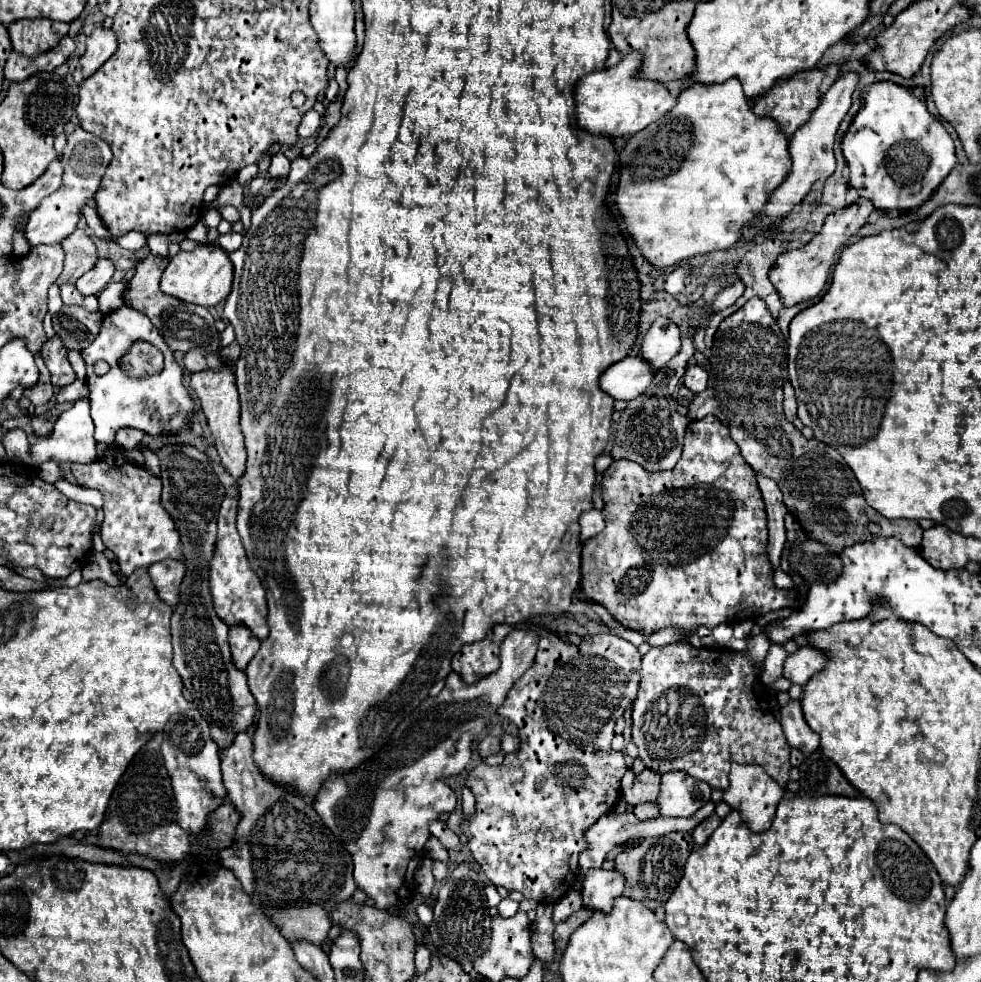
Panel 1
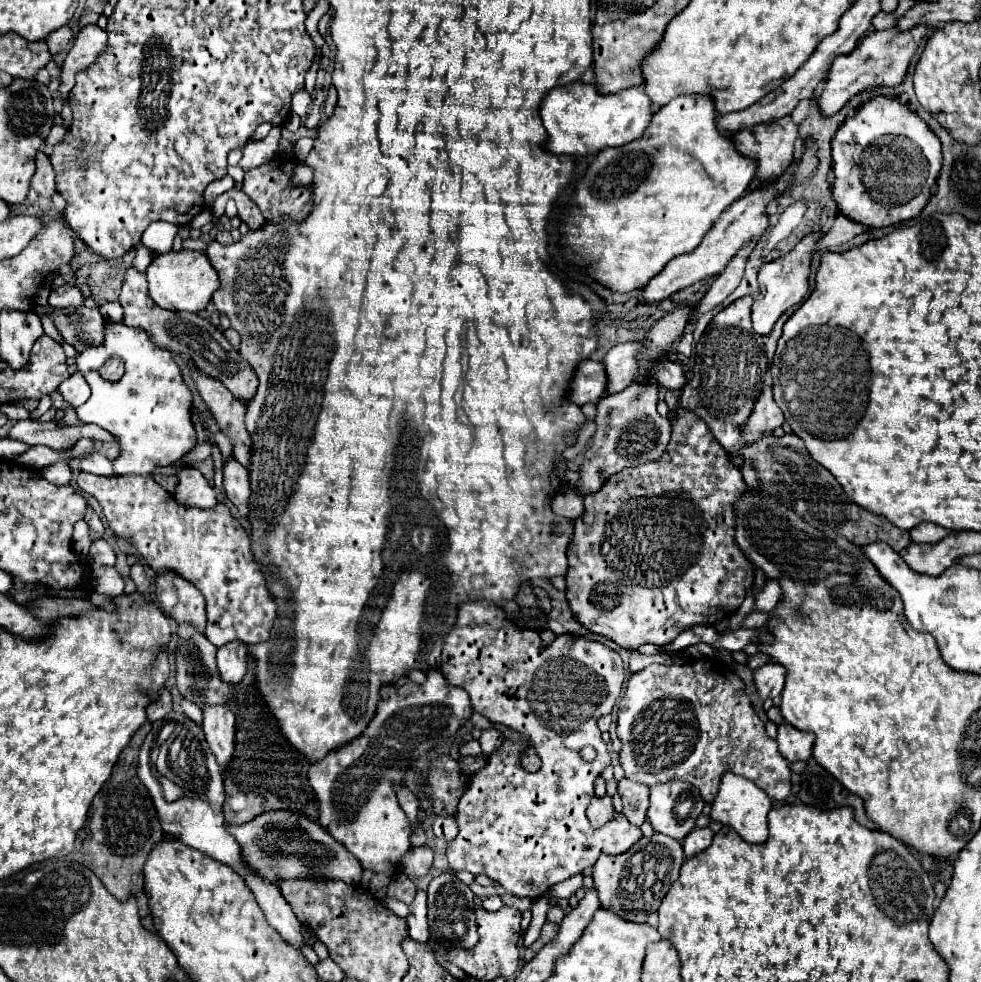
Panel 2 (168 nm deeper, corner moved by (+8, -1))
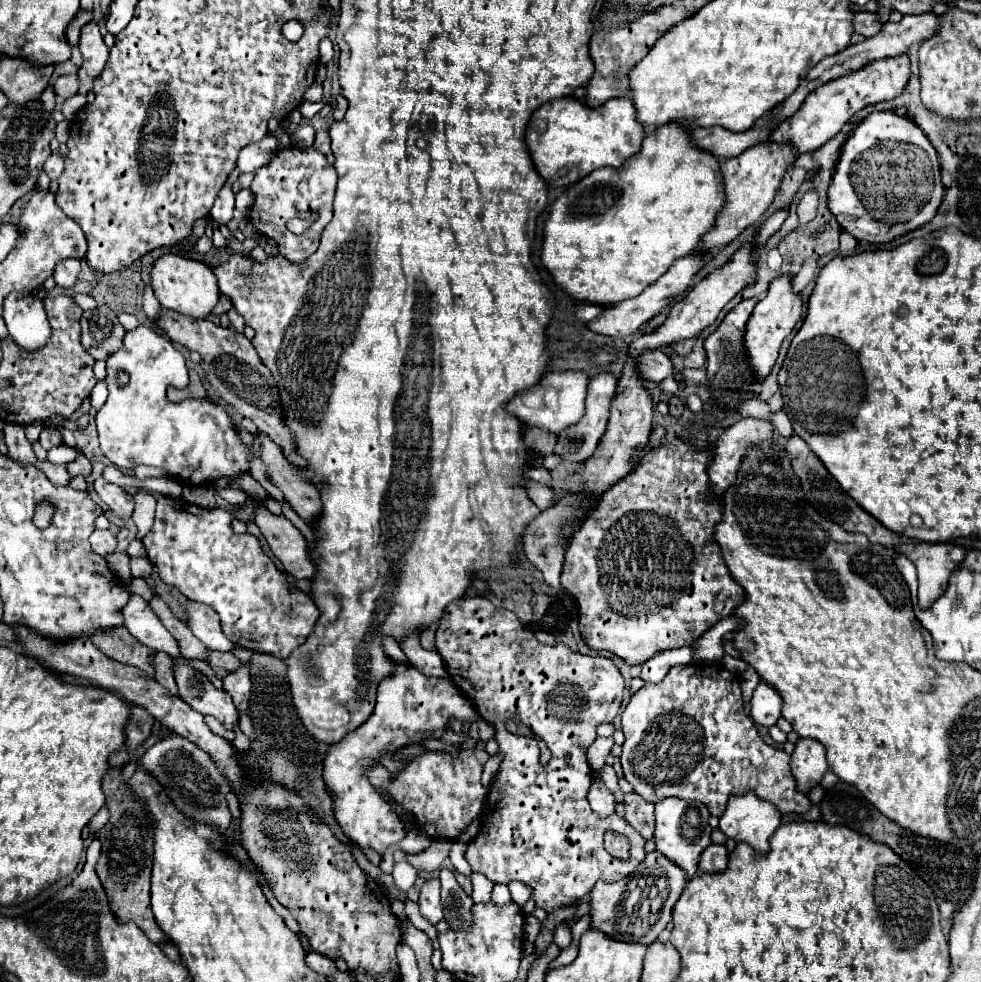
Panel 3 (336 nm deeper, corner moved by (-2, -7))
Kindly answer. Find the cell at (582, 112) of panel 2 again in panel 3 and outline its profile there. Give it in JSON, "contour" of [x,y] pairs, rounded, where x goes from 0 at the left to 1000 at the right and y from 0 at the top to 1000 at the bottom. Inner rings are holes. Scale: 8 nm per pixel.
{"contour":[[[570,100],[543,114],[535,141],[547,175],[558,185],[580,187],[615,169],[631,171],[639,161],[653,153],[657,128],[649,122],[647,106],[641,100],[623,100],[611,110],[600,110],[586,100]],[[574,171],[578,177],[570,179],[570,173]]]}

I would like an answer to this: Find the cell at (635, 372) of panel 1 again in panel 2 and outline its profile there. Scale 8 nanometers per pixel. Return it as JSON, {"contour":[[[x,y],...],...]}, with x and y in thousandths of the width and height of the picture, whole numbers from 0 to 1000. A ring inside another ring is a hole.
{"contour":[[[592,367],[588,379],[584,381],[584,391],[580,391],[580,405],[584,411],[598,411],[613,407],[619,393],[619,383],[613,369]]]}

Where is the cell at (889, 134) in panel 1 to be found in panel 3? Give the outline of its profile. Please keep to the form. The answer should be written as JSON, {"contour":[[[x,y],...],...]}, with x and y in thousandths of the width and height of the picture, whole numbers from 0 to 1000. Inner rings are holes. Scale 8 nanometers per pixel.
{"contour":[[[908,112],[888,114],[861,143],[845,189],[845,214],[851,218],[859,234],[865,220],[865,212],[861,212],[859,204],[865,202],[865,198],[878,202],[890,224],[906,230],[906,238],[900,238],[902,244],[925,238],[927,234],[949,226],[961,204],[963,189],[959,187],[957,157],[943,134],[925,118],[916,118]]]}

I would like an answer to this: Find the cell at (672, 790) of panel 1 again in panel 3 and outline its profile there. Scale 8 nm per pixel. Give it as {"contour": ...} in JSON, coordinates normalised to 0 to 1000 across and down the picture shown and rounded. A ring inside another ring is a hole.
{"contour":[[[680,813],[668,819],[668,857],[670,866],[692,878],[696,886],[700,886],[700,894],[710,888],[710,878],[715,868],[725,859],[725,841],[723,841],[723,825],[715,817],[704,817],[696,813]]]}

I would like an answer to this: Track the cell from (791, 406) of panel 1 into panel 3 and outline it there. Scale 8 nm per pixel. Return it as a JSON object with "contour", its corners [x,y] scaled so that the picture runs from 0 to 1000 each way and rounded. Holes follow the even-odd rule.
{"contour":[[[755,426],[751,432],[743,434],[729,450],[729,470],[725,473],[723,487],[729,503],[737,503],[749,489],[761,460],[786,448],[790,442],[786,428],[776,426]]]}

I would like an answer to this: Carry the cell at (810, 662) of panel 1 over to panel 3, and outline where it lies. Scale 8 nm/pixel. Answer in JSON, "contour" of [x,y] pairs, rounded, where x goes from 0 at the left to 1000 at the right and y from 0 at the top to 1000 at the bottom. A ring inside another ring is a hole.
{"contour":[[[776,695],[770,701],[768,711],[766,711],[766,731],[772,737],[788,739],[792,735],[792,731],[796,729],[796,721],[798,721],[796,707],[782,695]]]}

